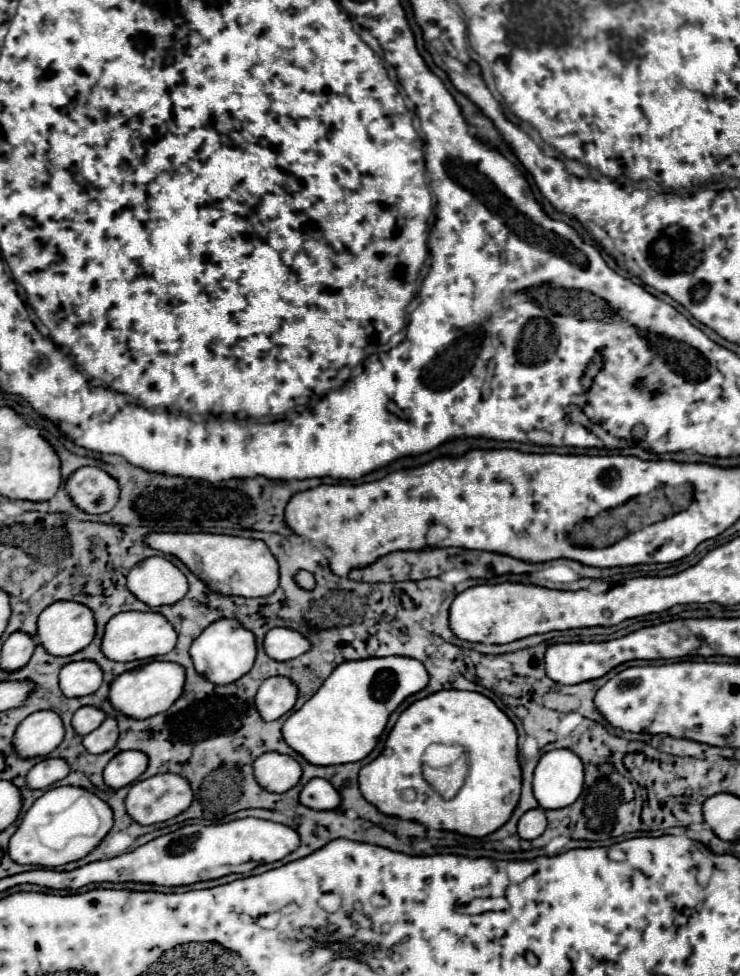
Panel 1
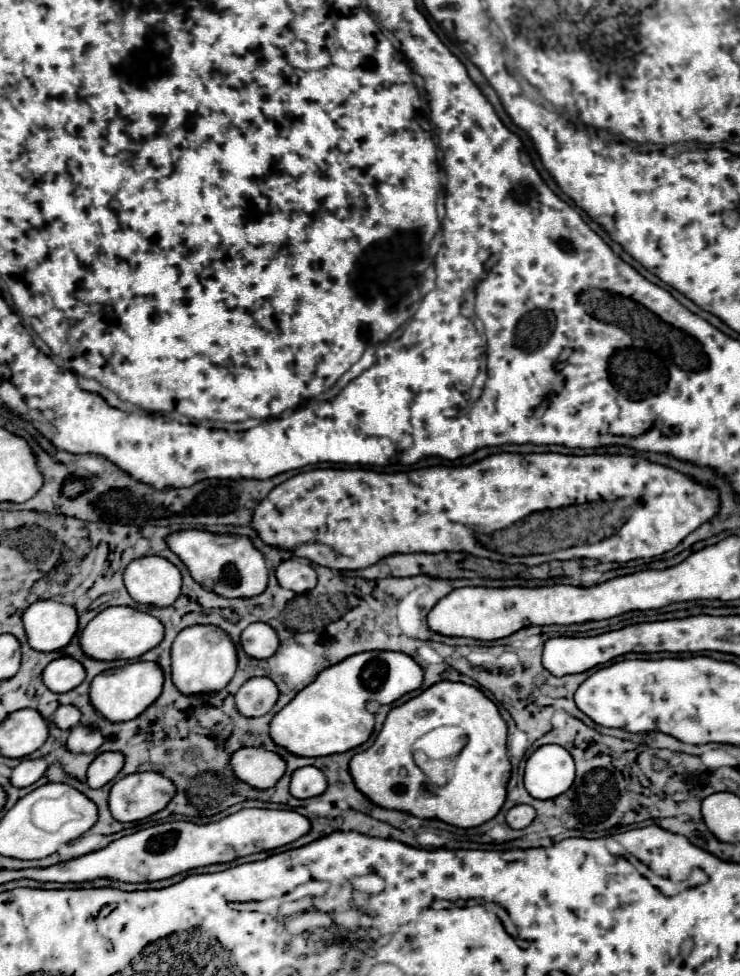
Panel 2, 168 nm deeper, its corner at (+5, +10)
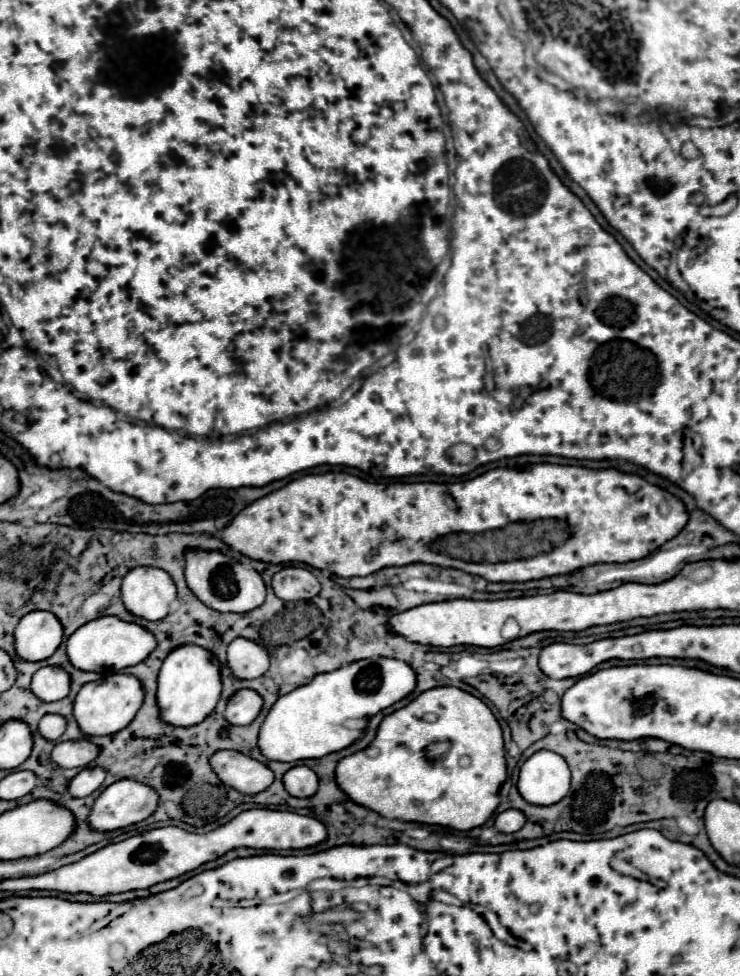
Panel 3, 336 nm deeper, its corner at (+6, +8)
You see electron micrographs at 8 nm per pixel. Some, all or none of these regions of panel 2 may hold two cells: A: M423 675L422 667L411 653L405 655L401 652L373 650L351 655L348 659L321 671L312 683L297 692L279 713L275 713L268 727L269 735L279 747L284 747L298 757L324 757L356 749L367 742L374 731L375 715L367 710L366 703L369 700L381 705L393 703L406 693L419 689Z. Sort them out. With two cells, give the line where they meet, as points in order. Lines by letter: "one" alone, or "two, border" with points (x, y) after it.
A: one

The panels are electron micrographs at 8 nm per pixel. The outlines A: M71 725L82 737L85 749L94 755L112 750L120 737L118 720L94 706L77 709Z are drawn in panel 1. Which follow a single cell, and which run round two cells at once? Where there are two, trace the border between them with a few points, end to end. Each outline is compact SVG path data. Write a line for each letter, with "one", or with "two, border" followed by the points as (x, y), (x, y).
A: two, border (107, 716), (96, 728), (81, 736)

